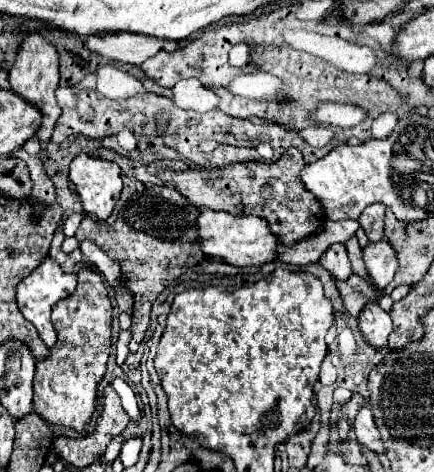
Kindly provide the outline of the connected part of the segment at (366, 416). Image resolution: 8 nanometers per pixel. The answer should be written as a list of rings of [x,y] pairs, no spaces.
[[[369,407],[359,409],[359,413],[355,417],[355,433],[357,433],[359,443],[363,443],[367,449],[371,449],[375,453],[385,453],[379,429],[373,421],[373,413],[369,411]]]

